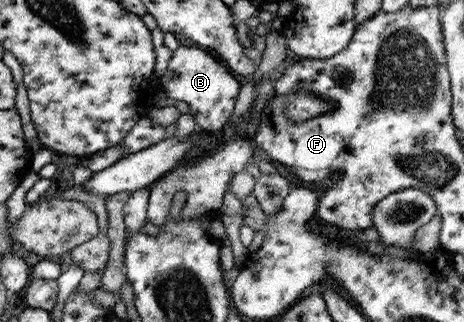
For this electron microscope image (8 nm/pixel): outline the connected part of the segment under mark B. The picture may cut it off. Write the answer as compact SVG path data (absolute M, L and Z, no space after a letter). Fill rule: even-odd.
M180 45L173 50L167 70L158 83L167 97L189 104L195 117L196 129L203 133L220 134L223 126L234 113L235 100L239 94L237 78L225 64L219 64L213 56L203 52L203 48L185 48Z

